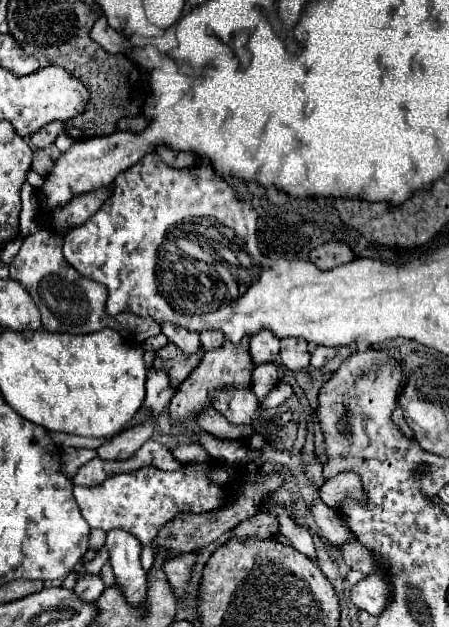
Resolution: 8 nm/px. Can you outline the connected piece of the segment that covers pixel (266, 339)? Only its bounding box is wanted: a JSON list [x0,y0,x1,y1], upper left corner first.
[250,331,280,365]

